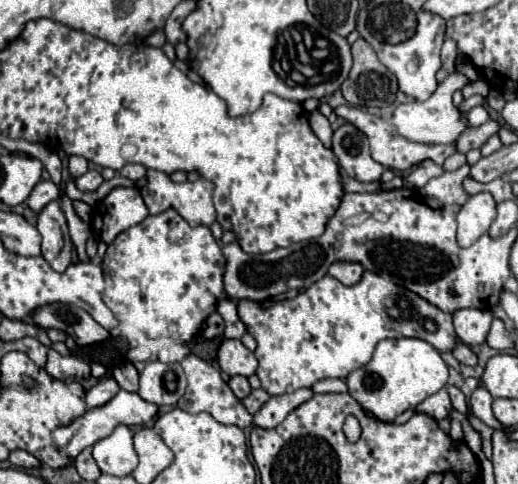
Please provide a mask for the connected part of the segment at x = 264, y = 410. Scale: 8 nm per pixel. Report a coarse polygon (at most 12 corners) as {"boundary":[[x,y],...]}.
{"boundary":[[309,388],[271,396],[253,416],[259,428],[275,428],[313,396]]}

